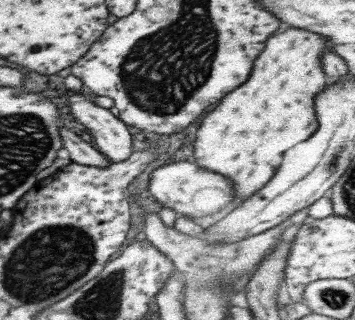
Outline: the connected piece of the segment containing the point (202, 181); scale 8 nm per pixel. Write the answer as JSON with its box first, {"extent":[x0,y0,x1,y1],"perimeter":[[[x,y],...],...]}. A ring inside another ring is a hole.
{"extent":[146,159,232,219],"perimeter":[[[176,159],[170,161],[168,165],[152,169],[146,189],[152,193],[152,197],[158,203],[162,203],[162,205],[174,209],[178,215],[186,215],[190,219],[216,213],[232,201],[232,183],[230,181],[222,179],[218,173],[212,173],[212,171],[200,169],[198,165],[192,165],[188,161],[176,161]]]}

